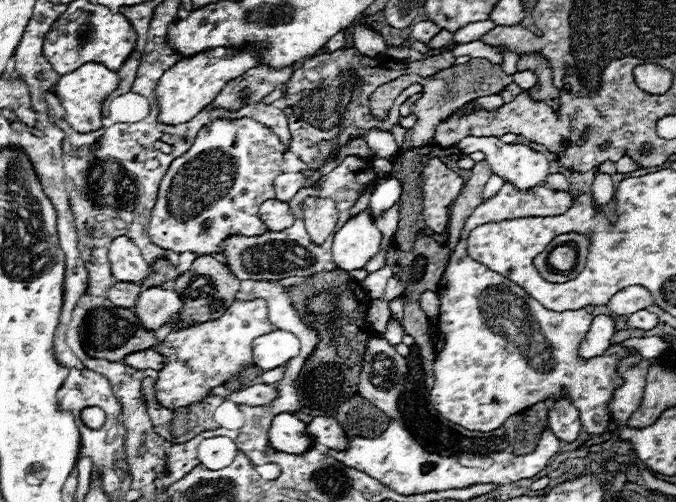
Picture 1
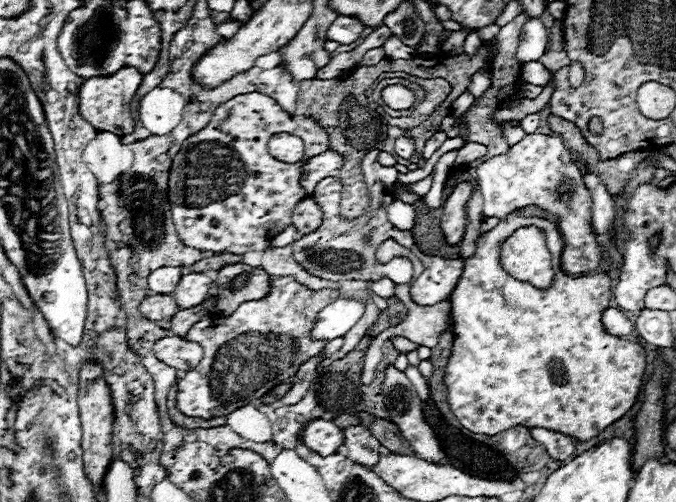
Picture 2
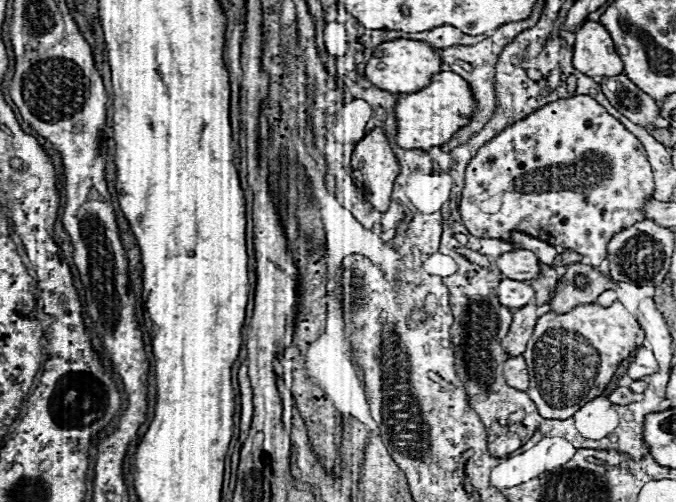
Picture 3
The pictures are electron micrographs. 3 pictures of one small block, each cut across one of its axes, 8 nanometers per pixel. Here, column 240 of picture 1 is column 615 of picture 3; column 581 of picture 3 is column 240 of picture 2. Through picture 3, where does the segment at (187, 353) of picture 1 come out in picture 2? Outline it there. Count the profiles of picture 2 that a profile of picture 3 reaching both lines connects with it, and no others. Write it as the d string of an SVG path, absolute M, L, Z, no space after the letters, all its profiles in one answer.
M282 276L262 300L238 306L232 316L204 318L186 334L202 346L204 356L196 368L178 380L178 410L186 416L214 418L228 416L236 408L266 396L274 386L294 378L298 368L316 356L330 340L310 340L316 314L338 298L338 290L310 290L292 276Z

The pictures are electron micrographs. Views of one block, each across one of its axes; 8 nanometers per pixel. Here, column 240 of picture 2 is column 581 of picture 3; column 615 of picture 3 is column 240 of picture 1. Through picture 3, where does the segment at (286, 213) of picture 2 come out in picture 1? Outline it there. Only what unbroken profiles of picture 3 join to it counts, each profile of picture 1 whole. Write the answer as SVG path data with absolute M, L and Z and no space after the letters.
M252 118L212 120L198 132L190 150L186 150L170 164L166 176L160 182L158 200L148 224L148 236L152 244L174 252L194 252L198 256L204 256L218 254L222 250L222 242L230 236L262 236L264 232L268 232L268 228L260 220L258 208L262 202L272 200L276 196L274 178L282 174L282 164L284 144L264 124Z

